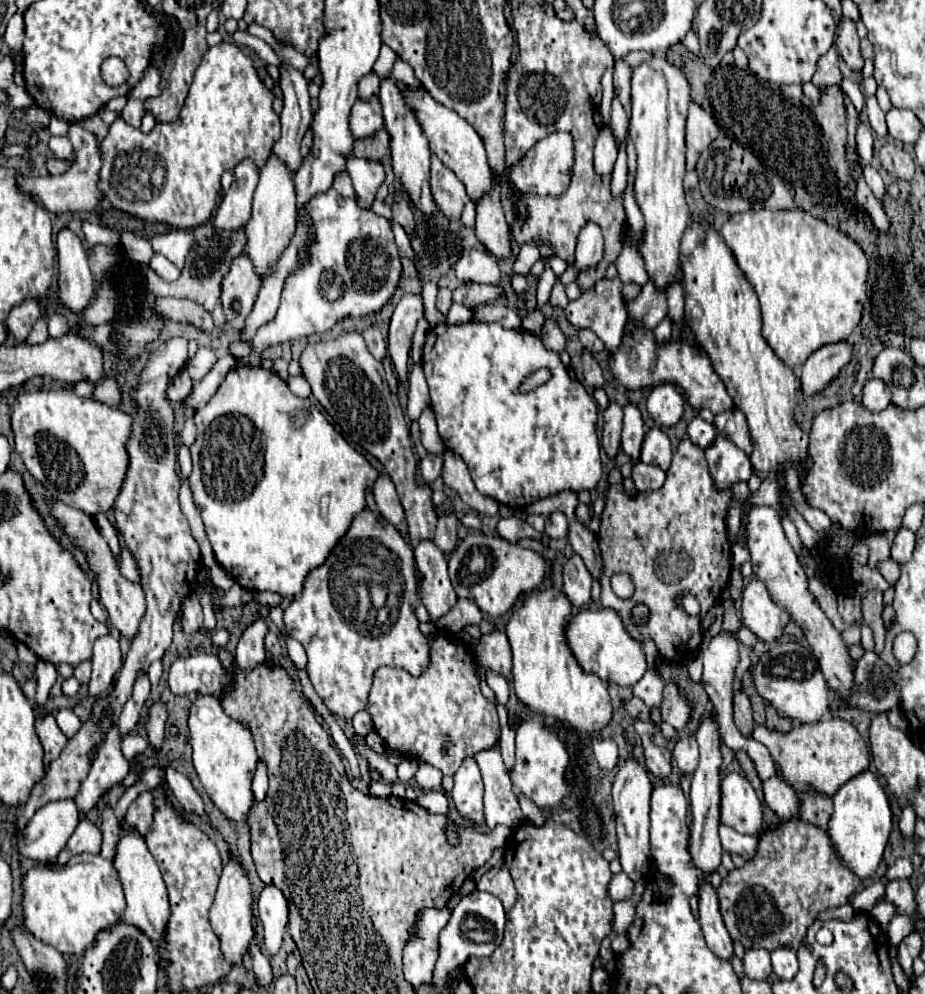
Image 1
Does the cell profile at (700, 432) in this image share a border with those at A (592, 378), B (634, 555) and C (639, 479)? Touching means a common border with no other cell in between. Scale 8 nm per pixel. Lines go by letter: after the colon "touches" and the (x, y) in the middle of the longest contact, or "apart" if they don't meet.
A: apart
B: touches (694, 443)
C: apart

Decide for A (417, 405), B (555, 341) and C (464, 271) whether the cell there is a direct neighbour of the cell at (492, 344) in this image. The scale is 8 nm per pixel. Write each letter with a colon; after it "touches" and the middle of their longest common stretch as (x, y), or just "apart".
A: touches (427, 384)
B: touches (547, 348)
C: apart

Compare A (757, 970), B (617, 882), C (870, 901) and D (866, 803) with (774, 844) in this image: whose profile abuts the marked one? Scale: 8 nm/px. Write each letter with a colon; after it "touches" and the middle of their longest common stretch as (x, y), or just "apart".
A: touches (758, 947)
B: apart
C: touches (854, 894)
D: touches (842, 859)

